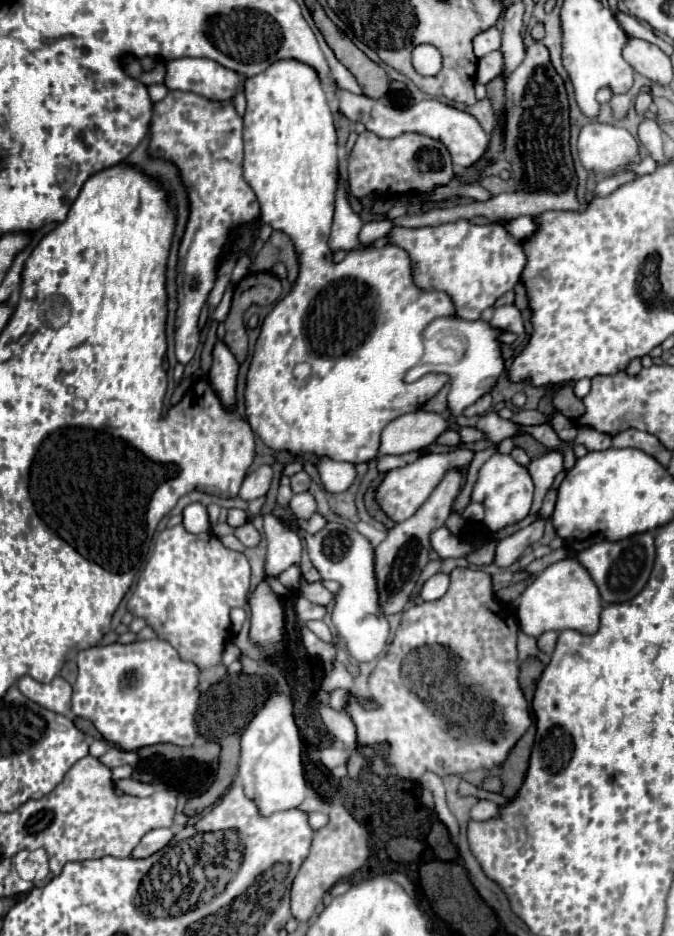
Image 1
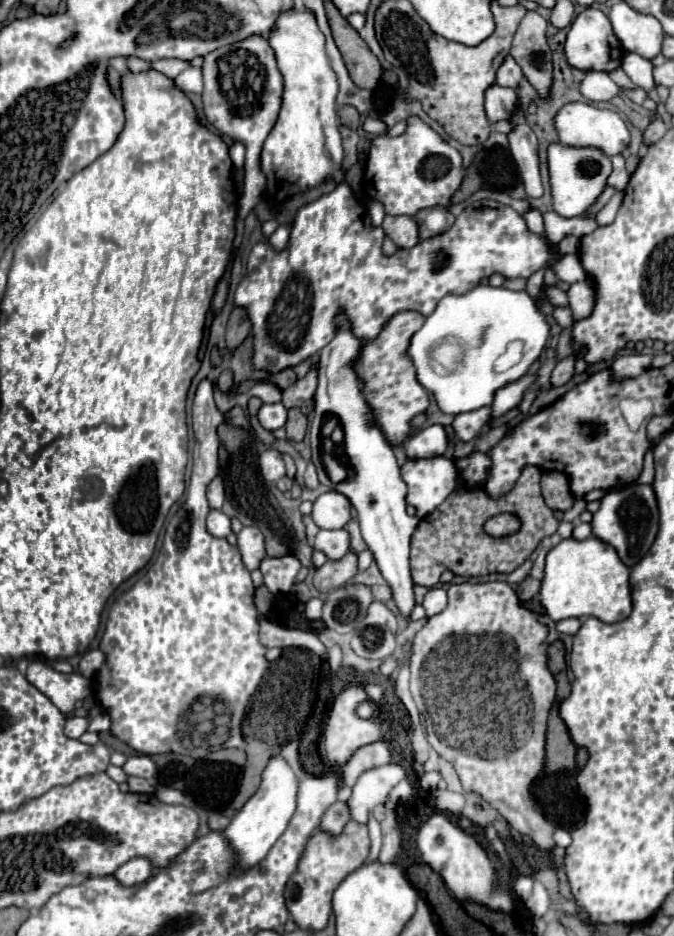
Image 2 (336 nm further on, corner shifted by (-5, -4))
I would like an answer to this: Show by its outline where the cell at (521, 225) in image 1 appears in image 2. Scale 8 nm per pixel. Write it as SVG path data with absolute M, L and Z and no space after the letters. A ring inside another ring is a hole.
M560 143L548 147L548 167L550 167L550 185L552 189L558 189L552 193L554 211L562 217L584 215L604 191L606 177L612 171L610 157L606 157L600 149L574 149Z

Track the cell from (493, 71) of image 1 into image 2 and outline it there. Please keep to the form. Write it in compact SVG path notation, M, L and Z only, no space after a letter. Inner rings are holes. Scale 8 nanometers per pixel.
M490 85L486 89L486 97L484 97L484 107L486 107L486 115L490 119L490 123L498 121L498 119L510 119L510 111L514 109L516 101L518 101L518 93L516 89L510 87L500 87L500 85Z

